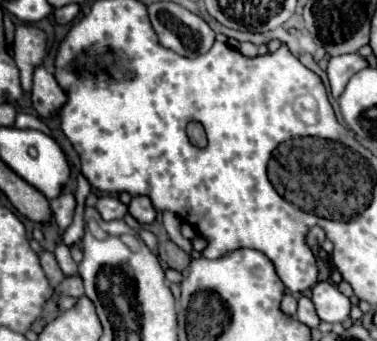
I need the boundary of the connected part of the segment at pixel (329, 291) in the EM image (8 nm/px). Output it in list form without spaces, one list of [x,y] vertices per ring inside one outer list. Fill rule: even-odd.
[[[316,283],[312,289],[312,303],[322,321],[344,323],[350,315],[350,299],[342,295],[332,283]]]

